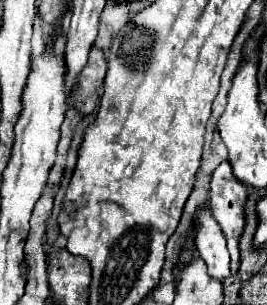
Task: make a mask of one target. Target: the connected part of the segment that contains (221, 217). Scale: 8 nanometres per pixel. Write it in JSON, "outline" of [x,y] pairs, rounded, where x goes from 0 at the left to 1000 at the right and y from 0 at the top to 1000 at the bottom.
{"outline":[[[835,528],[805,554],[798,587],[790,587],[783,679],[850,777],[850,810],[865,830],[865,895],[888,895],[895,882],[888,803],[895,803],[895,777],[918,738],[918,705],[910,705],[918,652],[925,652],[918,607],[895,607],[895,593],[880,593],[880,574],[865,567],[865,534]]]}

